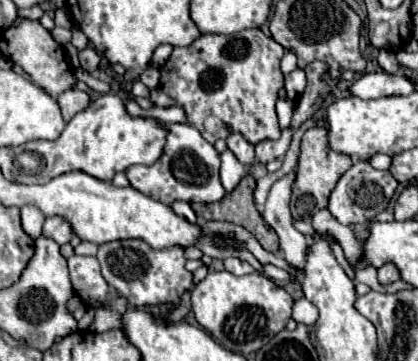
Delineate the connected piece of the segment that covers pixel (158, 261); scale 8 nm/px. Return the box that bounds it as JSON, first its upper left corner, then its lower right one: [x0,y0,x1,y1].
[97,239,193,307]

